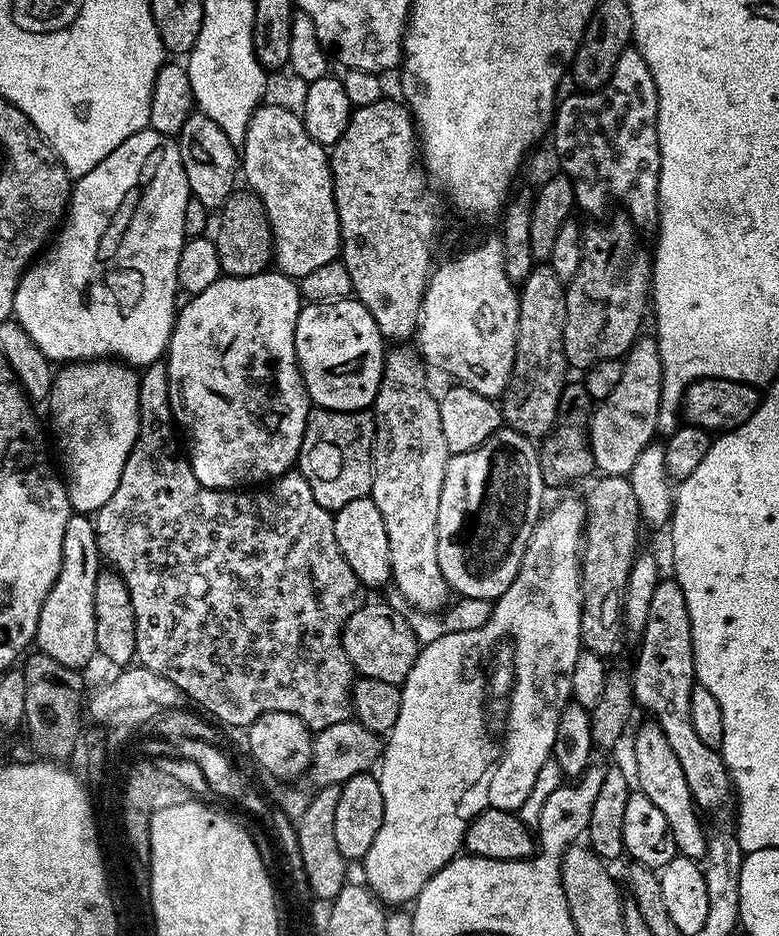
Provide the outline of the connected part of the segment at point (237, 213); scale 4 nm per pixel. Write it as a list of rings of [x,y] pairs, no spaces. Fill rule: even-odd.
[[[233,191],[232,197],[219,209],[220,225],[214,233],[220,270],[225,276],[253,276],[265,271],[274,260],[272,227],[268,221],[266,206],[262,206],[256,192],[240,191]]]

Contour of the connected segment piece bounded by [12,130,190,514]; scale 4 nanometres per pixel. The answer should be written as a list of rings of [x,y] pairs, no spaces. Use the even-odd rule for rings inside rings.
[[[145,130],[126,138],[126,142],[122,142],[122,146],[118,146],[118,150],[114,150],[106,158],[102,158],[102,162],[98,162],[98,166],[94,166],[94,170],[90,170],[85,176],[79,177],[75,181],[70,192],[66,219],[63,221],[62,227],[55,233],[47,251],[29,267],[16,287],[12,316],[22,326],[22,330],[26,330],[26,334],[30,334],[30,342],[34,342],[38,346],[38,350],[42,350],[42,354],[50,361],[84,360],[81,364],[68,364],[61,372],[59,369],[55,373],[52,382],[52,393],[46,401],[46,407],[52,411],[52,424],[56,427],[56,440],[60,443],[60,460],[64,463],[62,476],[68,486],[68,497],[72,503],[73,513],[94,514],[99,508],[106,506],[110,494],[114,494],[114,490],[118,487],[118,478],[122,474],[122,466],[126,466],[126,458],[134,446],[138,426],[140,425],[140,411],[138,410],[140,377],[137,369],[127,368],[124,364],[115,364],[112,360],[92,359],[95,356],[117,356],[118,359],[125,360],[128,364],[147,366],[157,363],[165,355],[168,340],[172,337],[172,327],[176,325],[178,254],[182,254],[182,246],[186,239],[184,219],[186,218],[186,202],[189,195],[188,179],[186,178],[186,170],[182,166],[180,145],[173,137],[163,136],[160,132]]]

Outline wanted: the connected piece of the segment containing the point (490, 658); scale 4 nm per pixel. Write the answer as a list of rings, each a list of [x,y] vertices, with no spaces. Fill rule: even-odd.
[[[564,496],[552,509],[547,511],[537,520],[534,530],[530,534],[530,542],[524,551],[524,557],[520,563],[518,574],[514,582],[506,590],[506,594],[494,601],[492,613],[476,630],[462,630],[461,633],[450,633],[436,641],[430,641],[423,645],[416,653],[414,666],[410,666],[410,674],[406,674],[403,684],[400,685],[400,697],[402,698],[402,710],[398,710],[398,722],[394,722],[391,732],[387,733],[386,743],[382,748],[382,755],[378,761],[378,779],[382,790],[382,826],[378,826],[378,834],[371,844],[370,850],[366,850],[362,861],[364,867],[363,883],[376,895],[377,900],[385,906],[404,906],[407,902],[415,901],[416,895],[426,886],[430,878],[442,866],[446,866],[451,860],[461,855],[464,835],[468,824],[479,812],[487,808],[497,808],[503,812],[520,810],[520,807],[532,796],[536,788],[536,779],[544,768],[544,763],[549,763],[554,746],[554,738],[558,729],[559,716],[563,708],[569,703],[571,697],[571,674],[574,664],[582,651],[579,632],[579,618],[582,614],[582,590],[580,589],[580,553],[582,551],[582,537],[584,535],[584,518],[586,504],[583,499],[576,496]]]

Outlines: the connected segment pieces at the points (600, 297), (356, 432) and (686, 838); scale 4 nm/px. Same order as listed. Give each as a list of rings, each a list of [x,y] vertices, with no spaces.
[[[621,218],[617,224],[600,224],[604,222],[596,222],[593,228],[585,227],[582,235],[584,238],[584,249],[582,250],[582,262],[578,266],[578,274],[574,274],[574,278],[566,286],[566,326],[564,327],[564,353],[568,359],[569,365],[573,369],[586,370],[594,362],[602,362],[603,360],[618,360],[628,355],[632,348],[632,343],[641,335],[640,323],[644,320],[644,311],[647,313],[650,308],[650,289],[652,287],[652,262],[653,257],[644,249],[644,244],[640,241],[641,233],[637,231],[631,220]]]
[[[313,407],[302,438],[298,471],[310,482],[318,506],[335,514],[346,502],[369,495],[372,490],[372,450],[376,443],[376,417],[371,411],[335,412]]]
[[[655,722],[647,723],[637,730],[636,737],[632,740],[632,760],[636,763],[635,783],[639,791],[643,792],[646,798],[650,798],[650,802],[654,802],[658,810],[662,810],[666,817],[666,826],[670,826],[677,853],[697,862],[703,861],[708,849],[708,836],[700,825],[702,816],[692,800],[690,786],[686,786],[686,774],[682,774],[682,766],[678,763],[674,750],[670,750],[666,734],[662,734]]]

